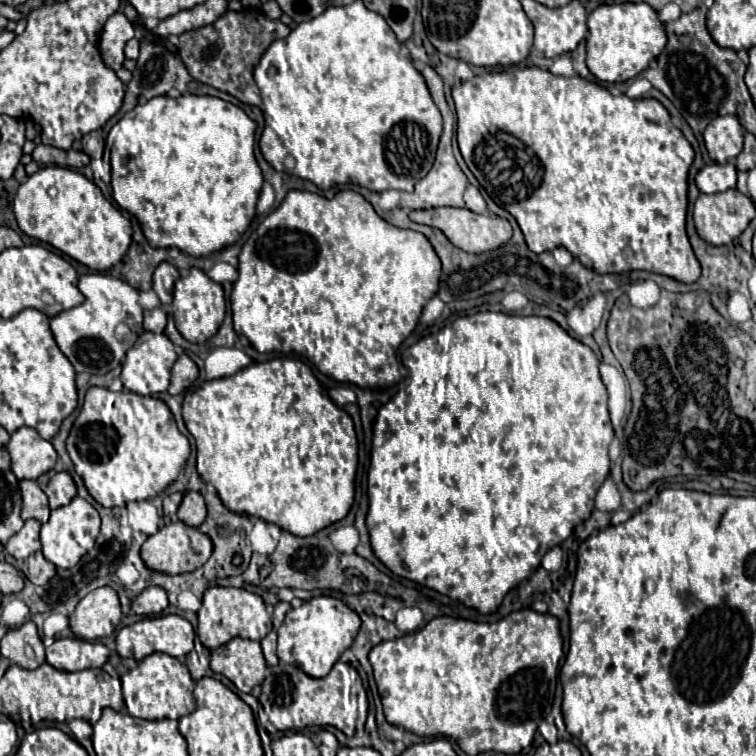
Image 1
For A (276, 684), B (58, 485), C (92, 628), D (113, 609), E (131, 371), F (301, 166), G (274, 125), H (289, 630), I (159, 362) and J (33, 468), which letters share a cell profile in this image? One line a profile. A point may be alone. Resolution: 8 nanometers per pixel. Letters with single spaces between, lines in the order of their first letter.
A
B
C D
E I
F G
H
J

